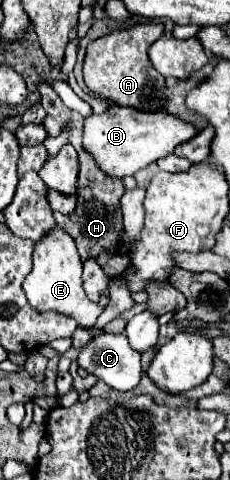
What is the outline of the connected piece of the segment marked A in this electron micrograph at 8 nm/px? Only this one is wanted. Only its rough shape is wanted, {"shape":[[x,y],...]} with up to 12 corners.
{"shape":[[135,24],[87,46],[87,88],[141,112],[167,102],[149,60],[163,24]]}

